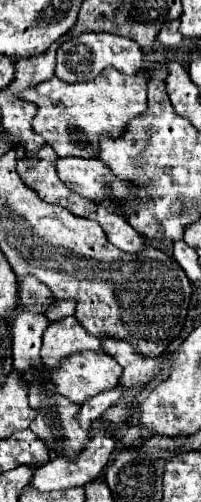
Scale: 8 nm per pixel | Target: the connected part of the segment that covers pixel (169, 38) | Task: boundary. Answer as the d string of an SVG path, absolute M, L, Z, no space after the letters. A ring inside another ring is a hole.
M172 21L170 25L166 25L166 29L162 29L162 33L158 35L158 41L164 45L164 47L170 47L170 49L176 49L180 43L182 43L182 35L178 31L178 25L180 21Z

